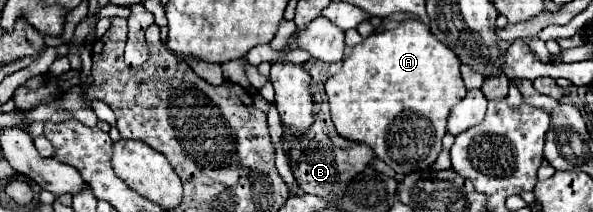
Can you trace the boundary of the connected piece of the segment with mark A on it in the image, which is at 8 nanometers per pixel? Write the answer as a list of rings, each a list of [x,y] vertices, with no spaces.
[[[405,19],[401,21],[395,29],[387,29],[387,31],[381,31],[381,33],[373,33],[369,35],[367,39],[363,39],[363,43],[355,45],[349,49],[349,55],[343,59],[343,67],[337,75],[333,75],[327,83],[325,83],[325,93],[329,97],[329,107],[331,107],[331,119],[335,123],[335,129],[337,133],[341,133],[345,139],[351,139],[351,141],[361,141],[361,143],[367,143],[371,149],[375,149],[375,155],[379,159],[383,159],[395,173],[413,173],[413,171],[421,171],[425,167],[429,167],[437,155],[441,153],[441,139],[443,135],[447,133],[447,115],[451,111],[451,107],[465,97],[465,85],[463,85],[463,79],[461,79],[461,73],[459,73],[459,61],[457,61],[457,55],[447,49],[441,41],[437,41],[437,37],[433,37],[433,33],[429,31],[429,27],[419,21],[419,19]]]

